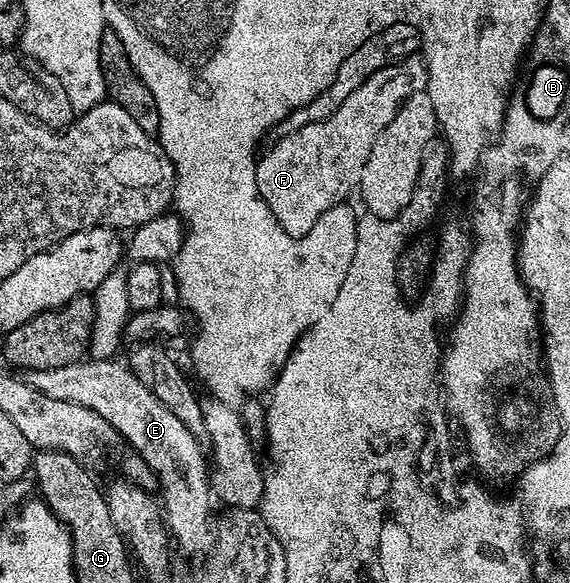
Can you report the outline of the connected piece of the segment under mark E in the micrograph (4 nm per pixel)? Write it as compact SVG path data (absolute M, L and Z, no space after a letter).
M84 358L78 364L57 366L53 370L37 370L27 372L25 380L33 385L41 394L49 398L57 398L61 402L73 402L86 408L92 408L101 418L115 429L120 437L124 436L132 444L134 451L142 457L143 461L157 474L157 484L163 487L161 507L165 513L167 531L179 543L179 548L187 556L199 556L210 553L216 539L213 531L213 516L211 520L211 500L213 501L213 488L209 483L209 460L205 455L205 448L201 445L200 437L194 436L187 429L185 422L169 410L157 397L134 376L126 363L119 364L114 360L93 360Z

